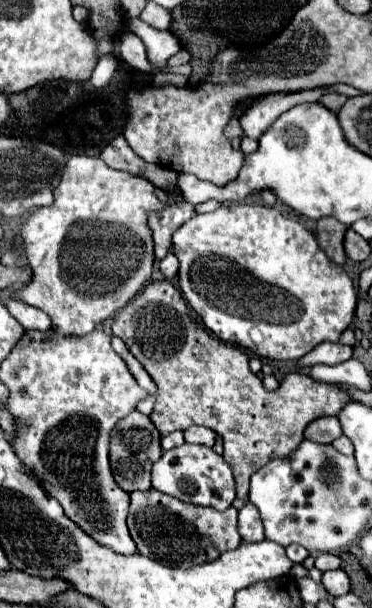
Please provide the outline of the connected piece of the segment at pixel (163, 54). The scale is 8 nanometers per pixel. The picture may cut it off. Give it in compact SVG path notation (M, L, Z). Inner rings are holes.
M131 18L129 28L133 28L131 30L133 34L137 34L143 40L143 44L147 46L147 58L149 58L151 66L155 66L155 68L163 68L165 62L181 50L175 34L171 34L169 30L151 28L141 18Z

